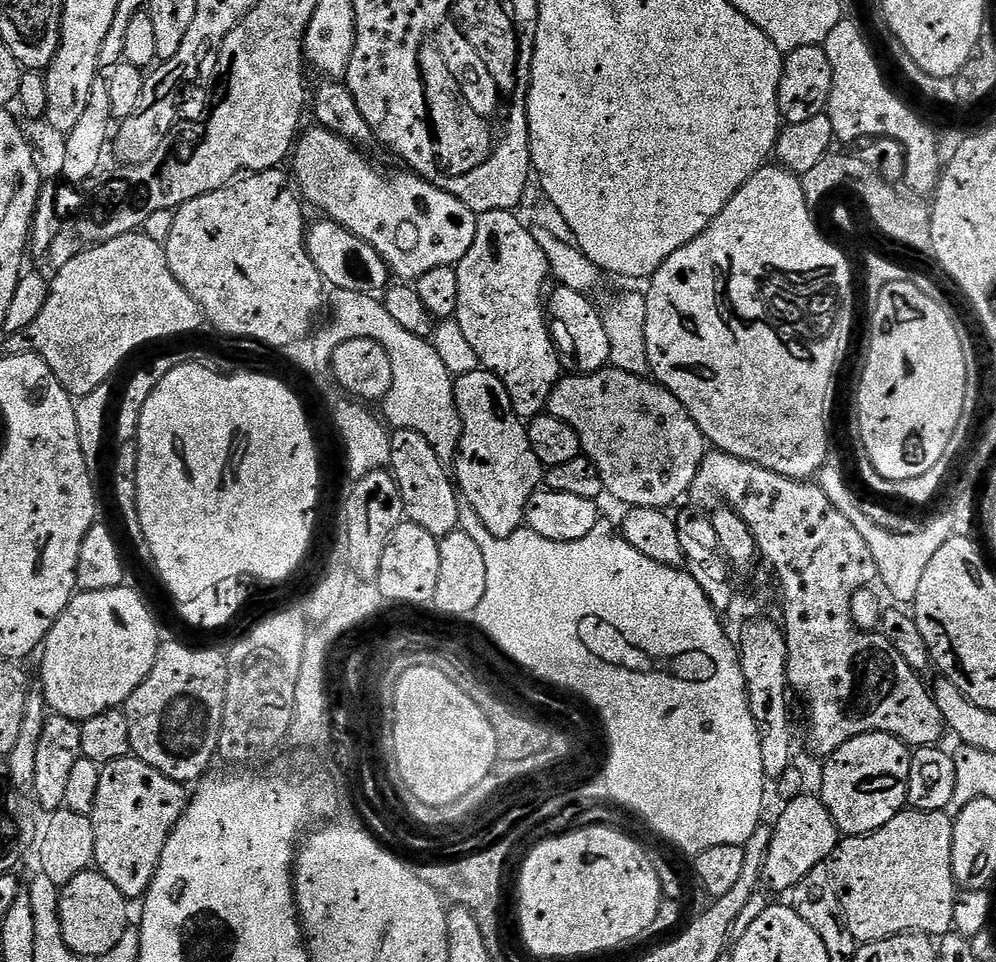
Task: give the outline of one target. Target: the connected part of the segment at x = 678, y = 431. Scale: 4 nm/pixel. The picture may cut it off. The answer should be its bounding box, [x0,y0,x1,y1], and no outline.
[547,368,708,509]

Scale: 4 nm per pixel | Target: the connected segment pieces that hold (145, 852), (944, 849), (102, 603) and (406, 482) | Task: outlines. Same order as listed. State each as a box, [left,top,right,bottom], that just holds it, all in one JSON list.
[[94,754,190,902],[830,810,958,945],[39,587,162,722],[390,429,462,538]]

